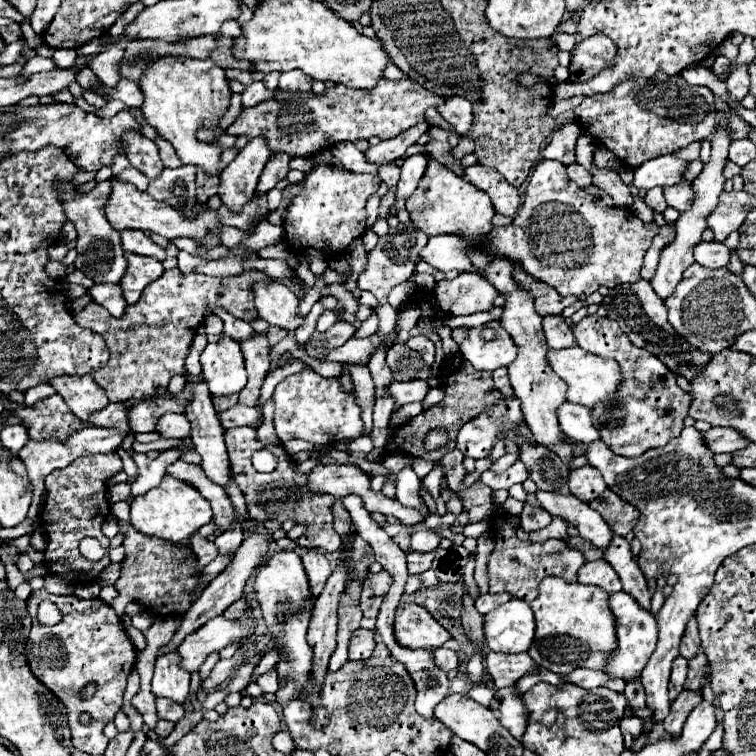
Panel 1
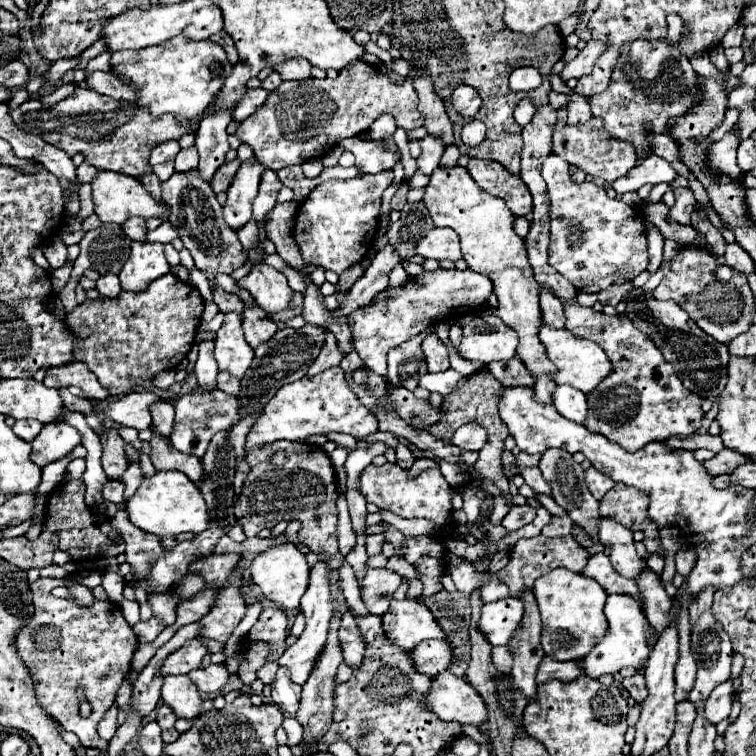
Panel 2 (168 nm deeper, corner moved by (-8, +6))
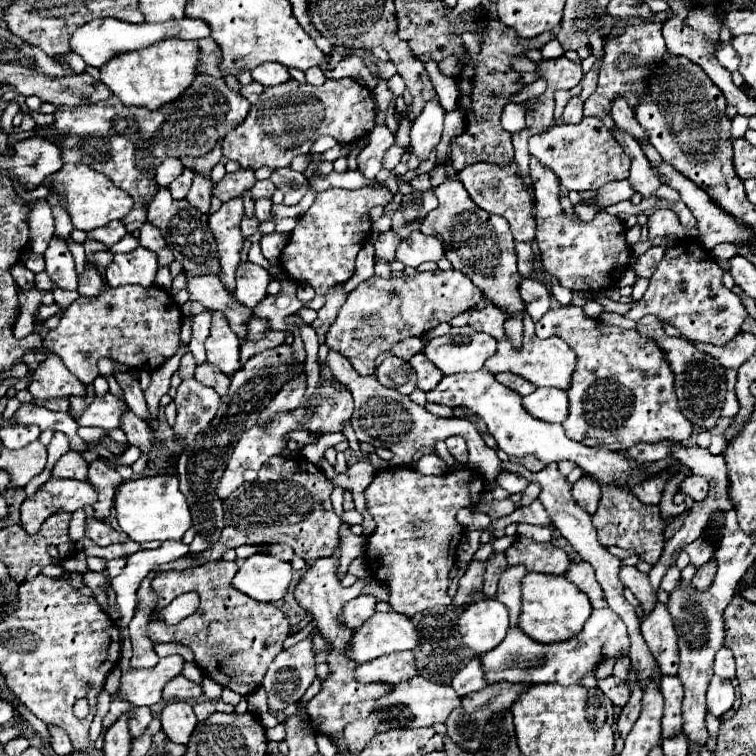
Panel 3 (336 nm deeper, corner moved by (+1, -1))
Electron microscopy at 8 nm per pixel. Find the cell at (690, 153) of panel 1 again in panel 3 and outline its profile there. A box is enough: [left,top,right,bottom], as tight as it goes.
[612,97,648,143]

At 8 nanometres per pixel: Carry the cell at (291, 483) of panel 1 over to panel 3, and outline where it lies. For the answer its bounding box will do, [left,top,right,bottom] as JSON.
[196,457,340,565]

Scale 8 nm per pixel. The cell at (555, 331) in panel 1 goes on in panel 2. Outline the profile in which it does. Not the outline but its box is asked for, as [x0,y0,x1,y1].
[539,286,565,328]

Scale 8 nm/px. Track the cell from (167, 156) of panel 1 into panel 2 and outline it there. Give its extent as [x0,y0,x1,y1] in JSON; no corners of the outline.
[175,146,199,172]

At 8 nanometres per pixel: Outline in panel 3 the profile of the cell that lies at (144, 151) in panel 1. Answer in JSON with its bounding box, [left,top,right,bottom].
[156,157,184,187]

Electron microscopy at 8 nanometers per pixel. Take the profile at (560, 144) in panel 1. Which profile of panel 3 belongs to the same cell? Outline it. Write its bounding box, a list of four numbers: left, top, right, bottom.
[562,97,582,123]

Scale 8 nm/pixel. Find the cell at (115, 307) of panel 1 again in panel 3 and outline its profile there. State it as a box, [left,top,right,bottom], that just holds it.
[78,267,104,297]

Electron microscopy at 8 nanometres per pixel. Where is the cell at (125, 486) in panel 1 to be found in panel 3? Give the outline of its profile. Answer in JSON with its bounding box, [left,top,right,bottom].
[22,479,98,535]

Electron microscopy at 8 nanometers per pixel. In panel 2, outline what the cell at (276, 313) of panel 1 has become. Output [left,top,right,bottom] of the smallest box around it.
[237,264,293,312]

